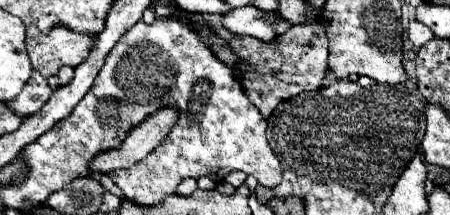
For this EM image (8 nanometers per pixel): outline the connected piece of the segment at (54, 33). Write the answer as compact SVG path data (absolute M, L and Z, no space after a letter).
M36 27L26 31L28 57L32 67L44 77L56 75L64 65L78 67L88 57L90 43L90 35L78 35L66 27L56 27L48 35L42 35Z

